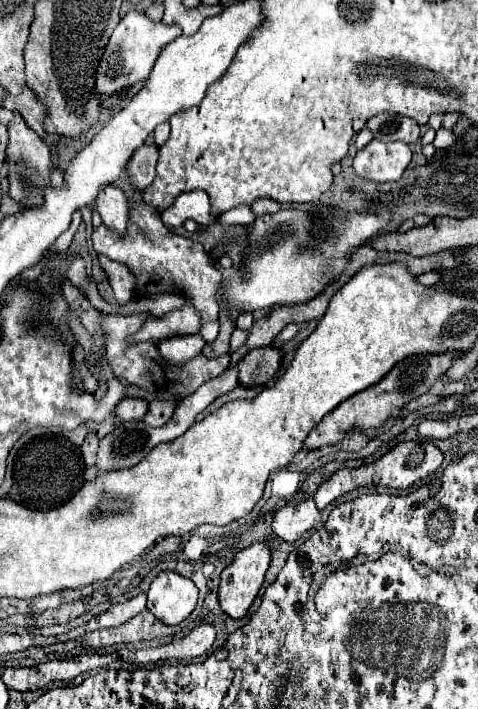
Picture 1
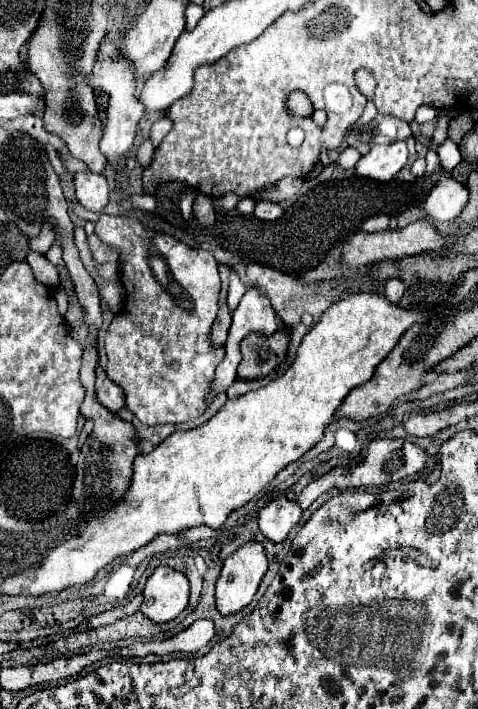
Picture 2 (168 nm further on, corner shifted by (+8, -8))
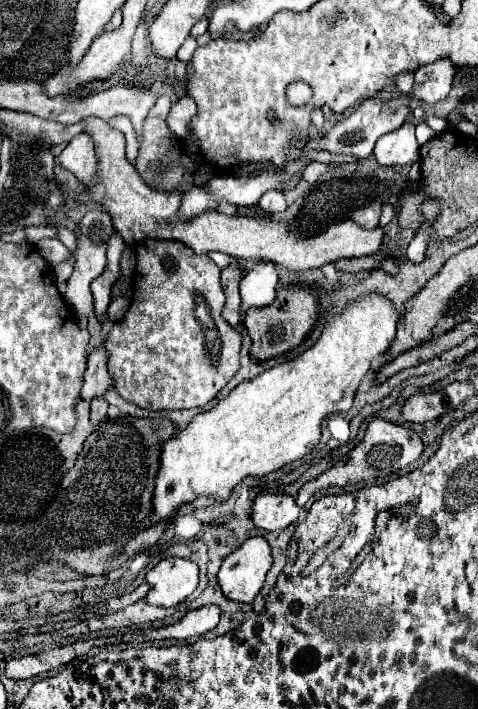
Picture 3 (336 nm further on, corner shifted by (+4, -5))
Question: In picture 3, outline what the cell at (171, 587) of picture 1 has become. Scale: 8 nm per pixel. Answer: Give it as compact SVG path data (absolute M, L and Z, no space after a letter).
M168 557L146 573L150 591L146 601L156 607L176 607L198 587L198 565L188 559Z

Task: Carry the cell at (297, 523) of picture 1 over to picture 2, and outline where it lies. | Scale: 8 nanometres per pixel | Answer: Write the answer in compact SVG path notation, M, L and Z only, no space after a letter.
M276 498L258 510L258 528L272 542L284 542L292 528L300 524L302 510L288 498Z

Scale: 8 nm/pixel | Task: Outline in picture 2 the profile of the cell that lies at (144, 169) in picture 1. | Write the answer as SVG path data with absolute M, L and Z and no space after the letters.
M144 140L138 148L138 154L136 154L136 160L140 164L150 164L152 160L152 154L154 154L154 146L152 146L152 140Z

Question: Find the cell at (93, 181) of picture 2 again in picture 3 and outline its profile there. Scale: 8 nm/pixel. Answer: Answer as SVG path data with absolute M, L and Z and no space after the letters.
M80 133L78 137L74 137L58 159L62 167L68 169L86 189L98 185L98 157L94 153L94 145L88 133Z

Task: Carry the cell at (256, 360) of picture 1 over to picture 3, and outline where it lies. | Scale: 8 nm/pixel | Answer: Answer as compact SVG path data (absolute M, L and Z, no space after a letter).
M292 287L292 289L280 289L280 297L276 297L276 305L272 309L254 309L244 317L246 331L250 335L250 353L274 353L274 357L292 351L298 347L312 325L318 319L318 301L316 295L310 289Z

